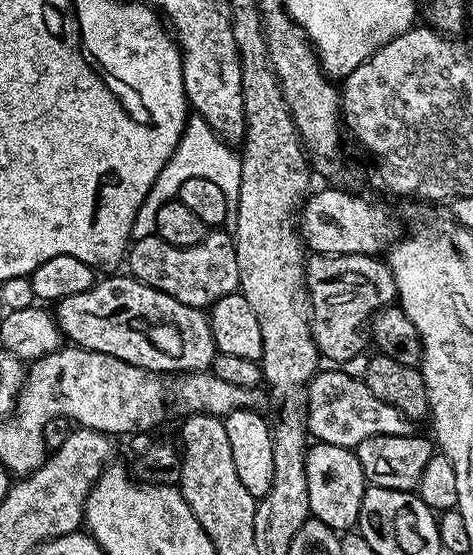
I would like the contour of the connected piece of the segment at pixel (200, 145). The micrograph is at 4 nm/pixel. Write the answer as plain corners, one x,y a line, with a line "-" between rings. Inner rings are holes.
199,116
189,117
188,124
184,128
184,135
180,138
175,152
162,168
162,172
158,172
158,180
154,180
146,200
142,200
142,204
138,208
138,216
132,225
132,238
145,238
155,234
158,208
162,208
162,204
173,201
179,195
182,184
186,184
186,180
195,178
214,180
214,184
218,184
218,188
222,188
222,192
226,192
226,196
230,200
239,198
240,177
242,176
241,155
237,151
235,154
232,150
235,149
217,136
206,120

